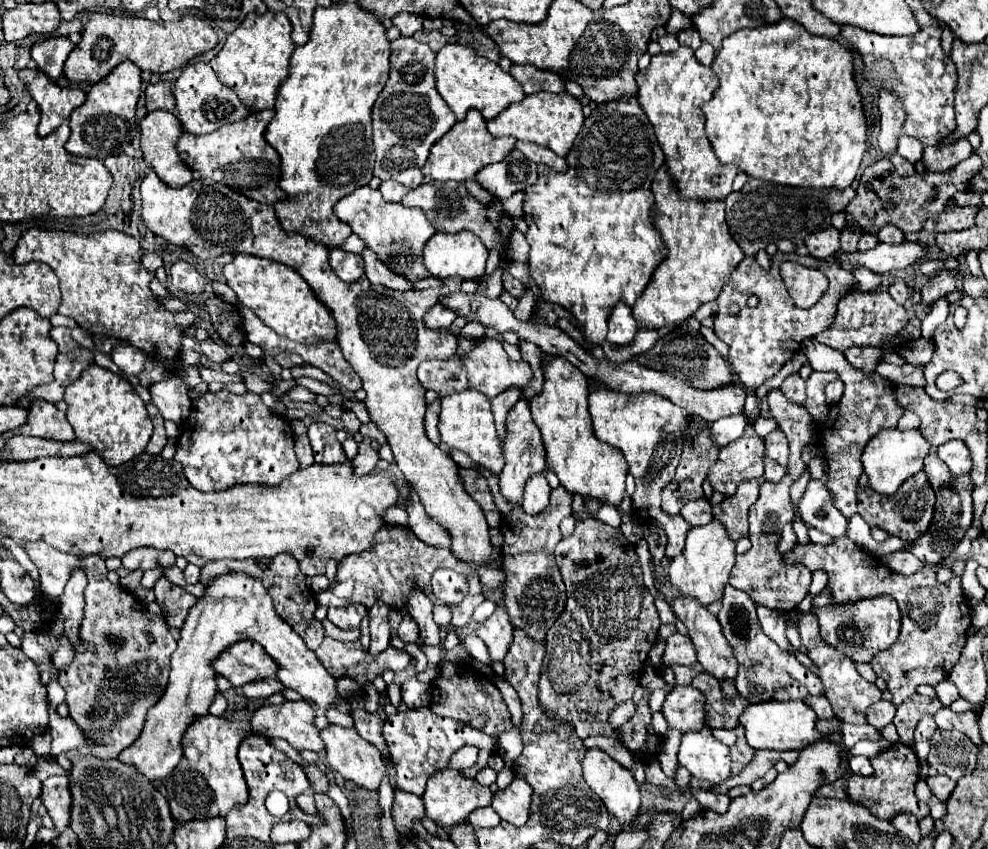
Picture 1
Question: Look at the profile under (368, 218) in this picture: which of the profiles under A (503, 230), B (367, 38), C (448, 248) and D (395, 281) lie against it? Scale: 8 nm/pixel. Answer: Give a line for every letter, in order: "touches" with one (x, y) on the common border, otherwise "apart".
A: touches (424, 212)
B: touches (337, 202)
C: touches (423, 255)
D: touches (387, 265)

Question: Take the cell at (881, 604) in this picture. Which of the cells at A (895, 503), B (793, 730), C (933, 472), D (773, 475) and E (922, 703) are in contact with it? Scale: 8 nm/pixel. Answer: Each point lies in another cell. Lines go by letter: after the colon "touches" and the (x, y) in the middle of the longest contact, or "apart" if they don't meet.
A: apart
B: apart
C: apart
D: apart
E: apart

